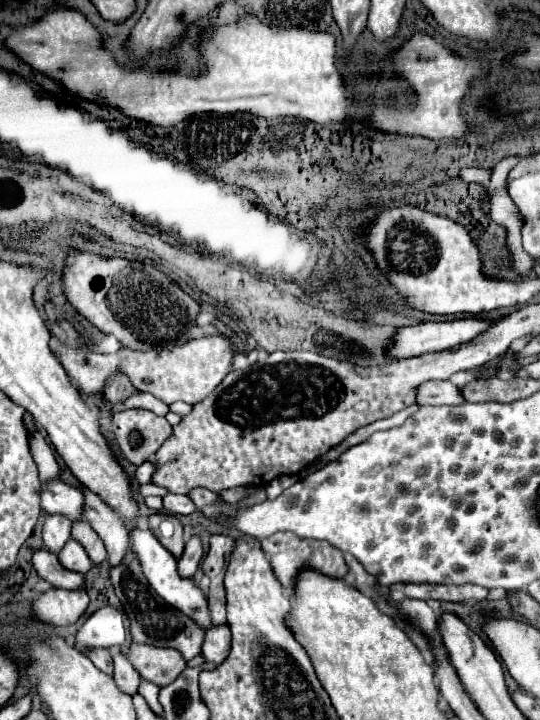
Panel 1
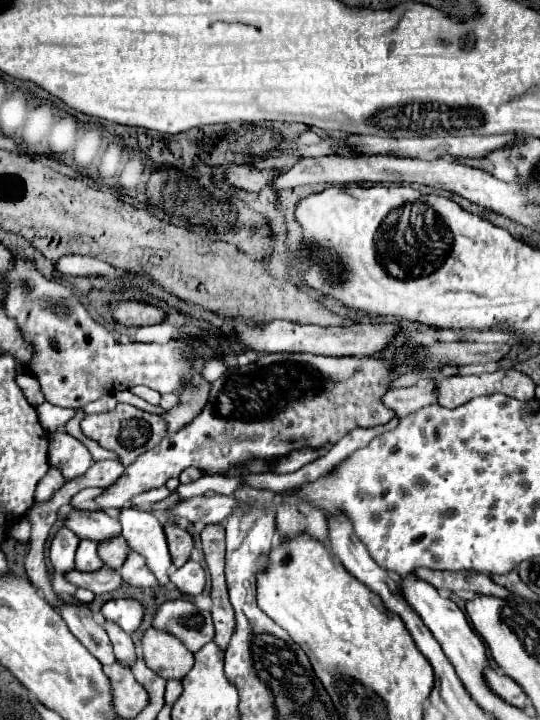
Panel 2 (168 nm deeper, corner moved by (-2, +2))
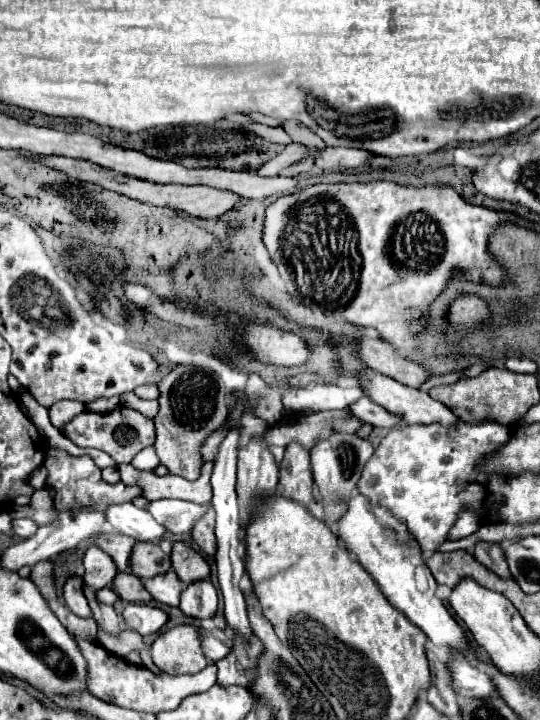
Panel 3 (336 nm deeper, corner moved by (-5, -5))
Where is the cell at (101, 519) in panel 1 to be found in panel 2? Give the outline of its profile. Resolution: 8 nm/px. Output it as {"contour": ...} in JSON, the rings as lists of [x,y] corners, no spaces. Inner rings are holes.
{"contour":[[[131,551],[123,563],[123,567],[119,569],[119,575],[123,577],[125,583],[133,585],[133,587],[151,587],[157,585],[155,575],[147,569],[143,557],[135,551]]]}

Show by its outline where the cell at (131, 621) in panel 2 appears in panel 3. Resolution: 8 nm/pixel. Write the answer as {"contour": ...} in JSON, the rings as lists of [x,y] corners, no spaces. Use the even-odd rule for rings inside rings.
{"contour":[[[130,604],[126,606],[122,618],[126,628],[136,630],[142,636],[158,632],[168,622],[168,614],[150,604]]]}

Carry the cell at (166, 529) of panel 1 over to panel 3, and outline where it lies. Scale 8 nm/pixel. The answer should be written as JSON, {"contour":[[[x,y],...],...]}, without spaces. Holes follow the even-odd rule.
{"contour":[[[176,542],[172,548],[172,568],[184,584],[194,584],[210,576],[210,564],[184,542]]]}

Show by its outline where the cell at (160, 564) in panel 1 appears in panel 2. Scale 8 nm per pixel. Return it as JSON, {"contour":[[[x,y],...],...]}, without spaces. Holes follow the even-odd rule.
{"contour":[[[135,507],[123,509],[119,519],[123,525],[123,537],[129,547],[147,559],[147,567],[157,577],[161,587],[173,589],[173,583],[169,581],[169,569],[173,563],[159,519],[149,511]]]}

